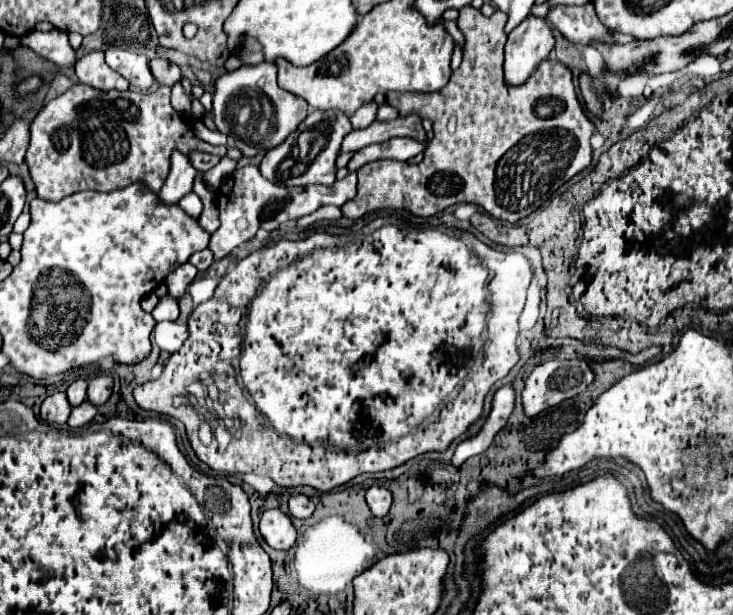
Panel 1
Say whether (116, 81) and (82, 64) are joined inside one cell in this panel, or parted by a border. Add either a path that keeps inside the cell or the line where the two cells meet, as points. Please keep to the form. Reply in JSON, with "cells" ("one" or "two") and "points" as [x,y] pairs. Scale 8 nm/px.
{"cells":"one","points":[[98,71]]}

